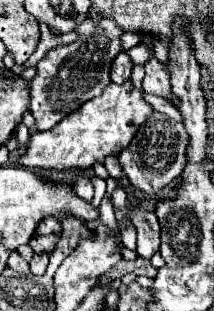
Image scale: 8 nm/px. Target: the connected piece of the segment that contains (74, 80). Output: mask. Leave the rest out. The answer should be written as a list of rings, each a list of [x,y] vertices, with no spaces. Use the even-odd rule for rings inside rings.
[[[85,20],[79,28],[79,40],[67,46],[57,46],[47,52],[47,56],[37,64],[37,74],[31,82],[31,114],[35,118],[37,130],[51,130],[69,112],[77,110],[83,102],[99,96],[103,88],[111,82],[109,68],[113,58],[121,52],[121,28],[113,20],[103,20],[93,24]]]

